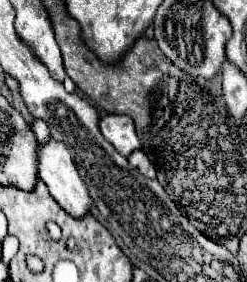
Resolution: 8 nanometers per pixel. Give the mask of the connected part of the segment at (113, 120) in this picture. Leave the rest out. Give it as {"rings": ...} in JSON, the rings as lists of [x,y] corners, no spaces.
{"rings":[[[104,115],[100,119],[100,131],[114,149],[128,157],[132,151],[140,149],[140,139],[134,131],[134,121],[128,115]]]}

